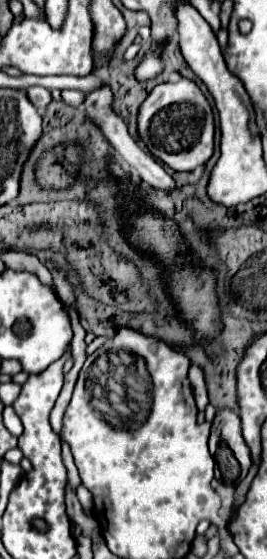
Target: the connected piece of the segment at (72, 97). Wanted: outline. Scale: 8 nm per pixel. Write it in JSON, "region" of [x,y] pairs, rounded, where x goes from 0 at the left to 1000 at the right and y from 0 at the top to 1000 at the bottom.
{"region":[[[240,159],[240,163],[225,163],[225,170],[232,170],[232,181],[255,184],[262,191],[300,191],[322,177],[322,166],[285,163],[285,159]]]}

